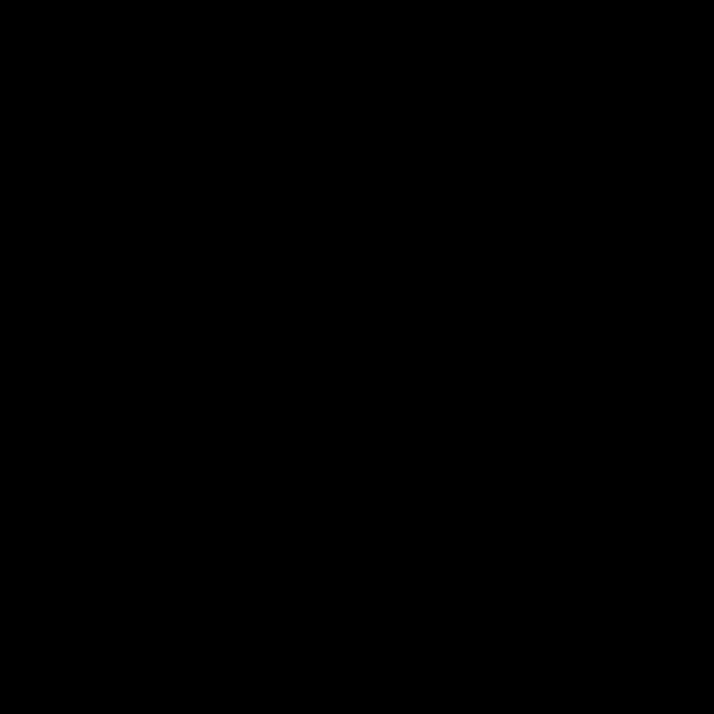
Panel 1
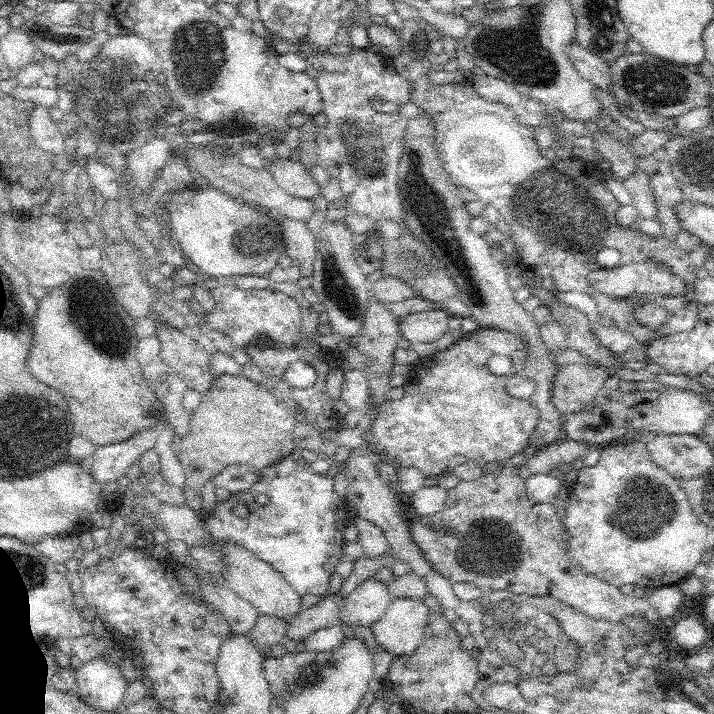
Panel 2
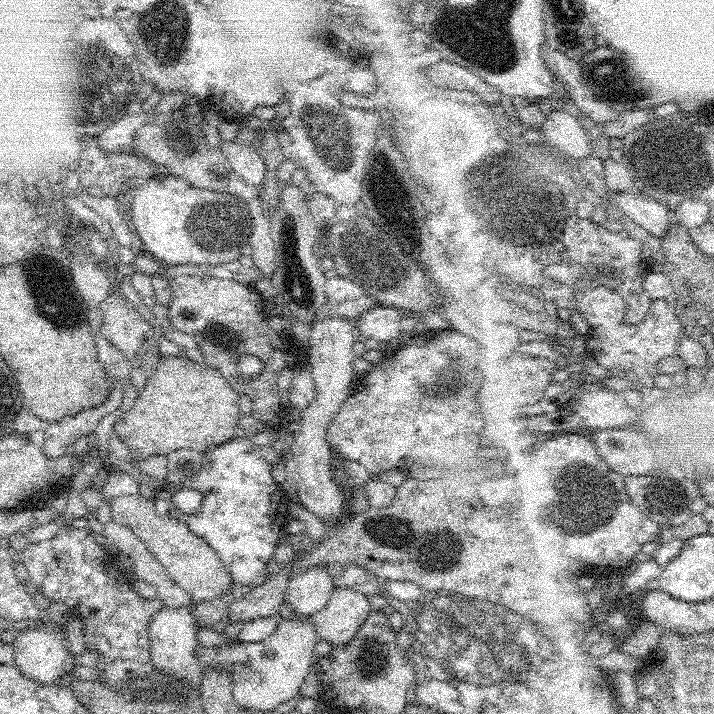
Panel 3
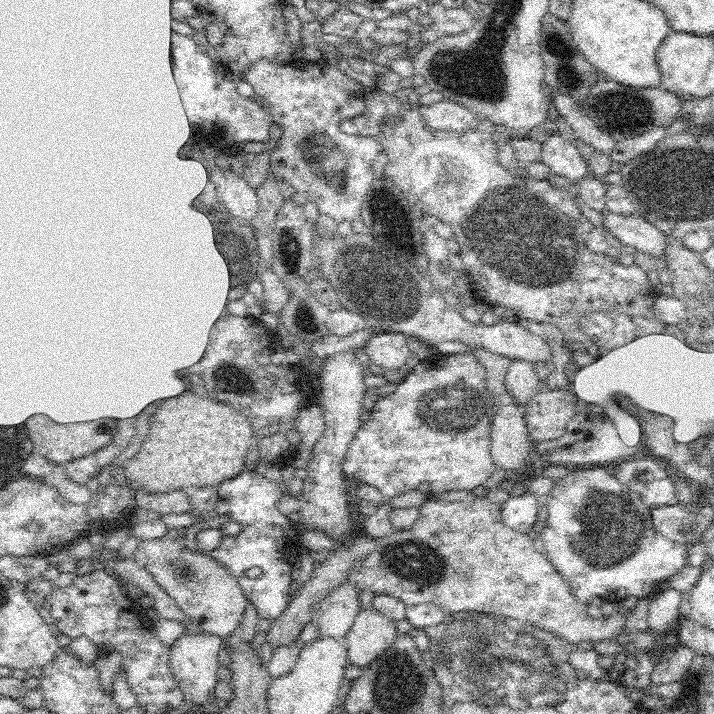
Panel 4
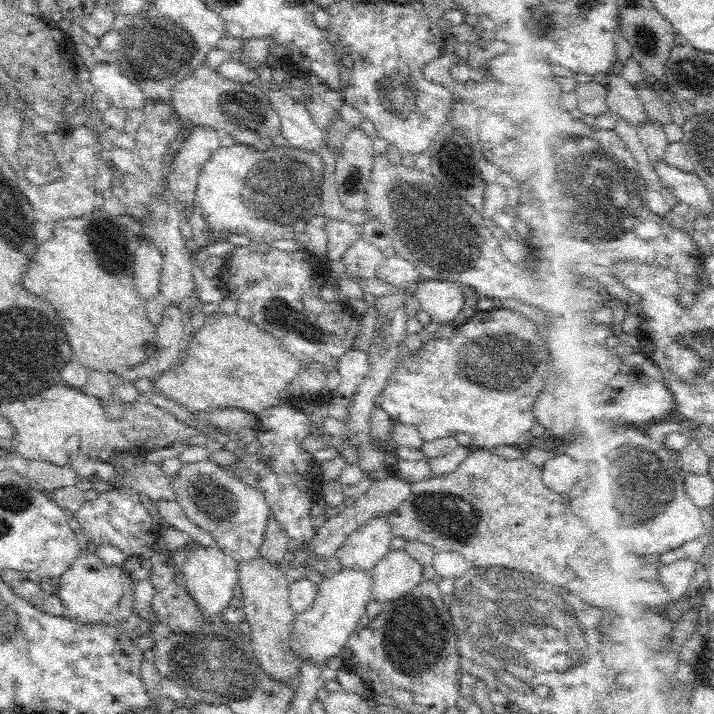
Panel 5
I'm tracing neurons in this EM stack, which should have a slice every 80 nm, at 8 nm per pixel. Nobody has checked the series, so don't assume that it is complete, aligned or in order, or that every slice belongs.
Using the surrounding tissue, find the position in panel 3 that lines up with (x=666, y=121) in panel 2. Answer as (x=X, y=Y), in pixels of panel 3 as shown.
(x=625, y=116)

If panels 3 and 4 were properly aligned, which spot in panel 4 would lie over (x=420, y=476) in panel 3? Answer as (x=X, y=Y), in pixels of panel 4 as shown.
(x=436, y=500)

